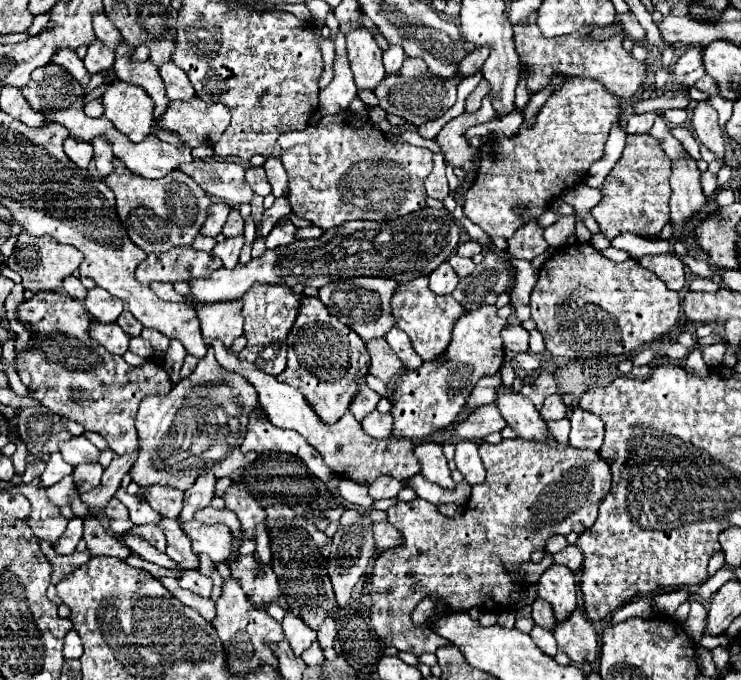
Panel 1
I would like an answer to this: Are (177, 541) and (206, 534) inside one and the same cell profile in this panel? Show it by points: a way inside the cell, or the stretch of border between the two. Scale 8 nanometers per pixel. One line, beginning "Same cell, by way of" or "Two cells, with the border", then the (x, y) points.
Two cells, with the border (181, 522), (182, 531), (184, 531), (184, 533), (188, 535), (189, 540), (191, 540), (192, 549), (195, 551), (195, 554), (199, 556)

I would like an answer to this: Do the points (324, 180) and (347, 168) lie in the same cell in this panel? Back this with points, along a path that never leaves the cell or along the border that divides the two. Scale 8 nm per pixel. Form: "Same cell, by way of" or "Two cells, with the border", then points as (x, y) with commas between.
Same cell, by way of (336, 174)

